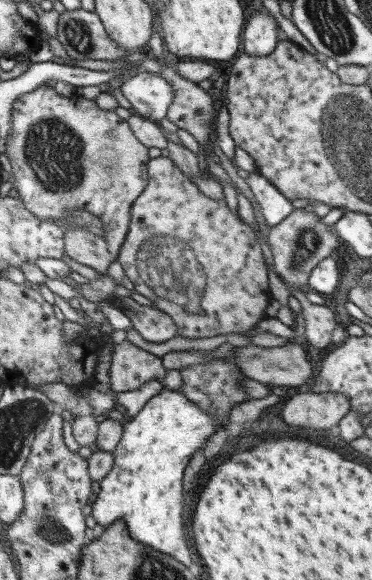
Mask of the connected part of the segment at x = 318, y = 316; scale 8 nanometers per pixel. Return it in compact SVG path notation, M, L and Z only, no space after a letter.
M303 295L299 298L301 318L305 322L306 340L315 348L325 348L332 342L333 332L339 325L334 313L325 305L311 303Z

